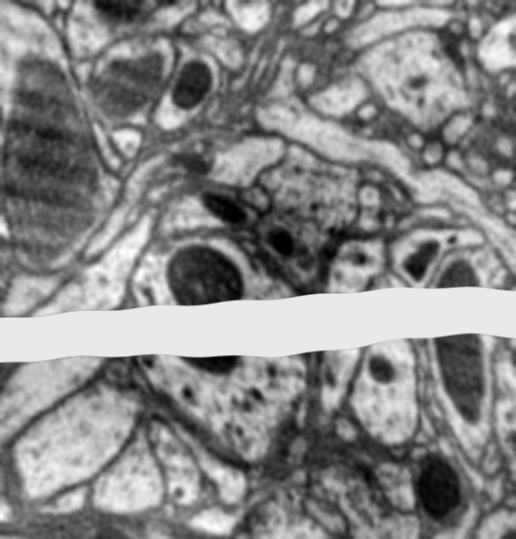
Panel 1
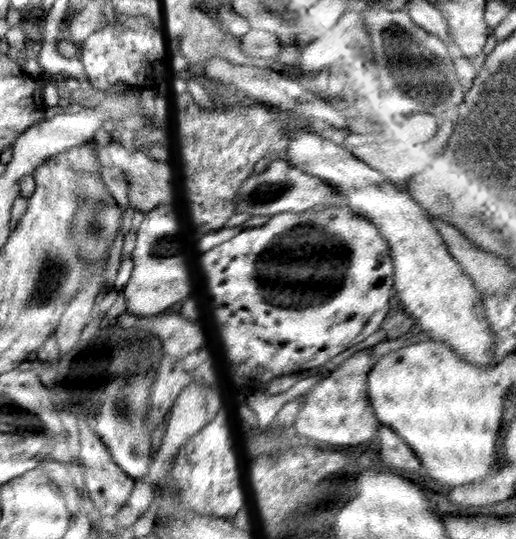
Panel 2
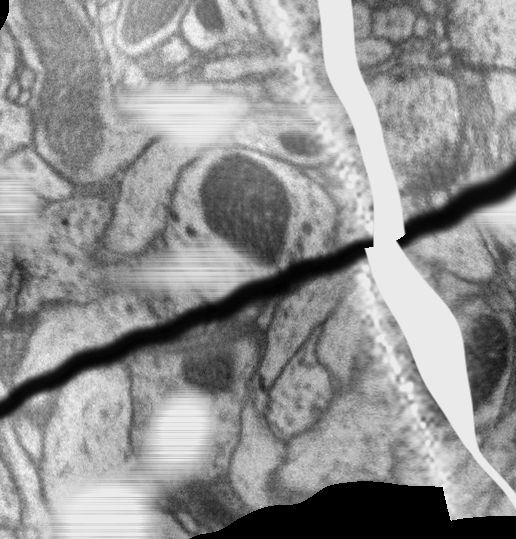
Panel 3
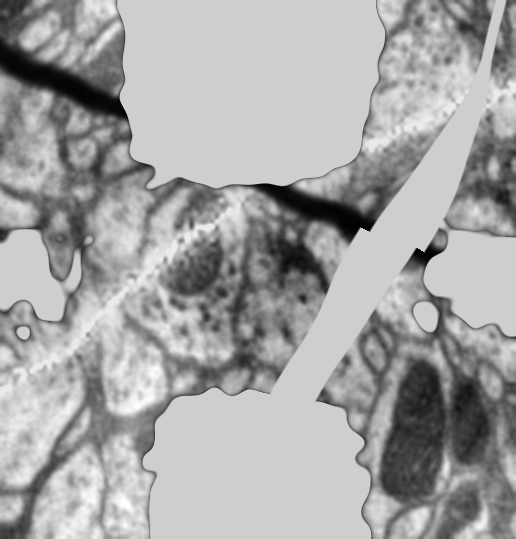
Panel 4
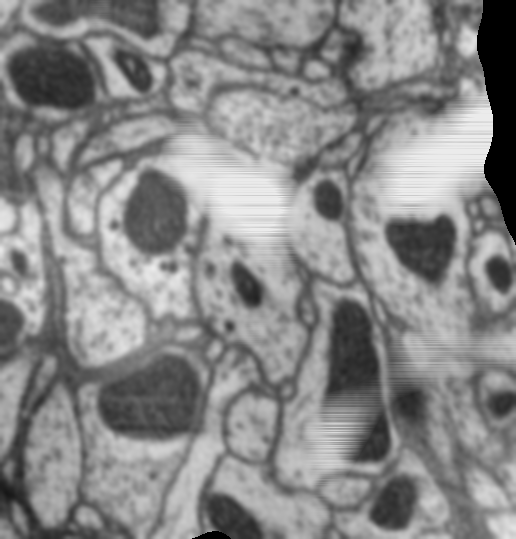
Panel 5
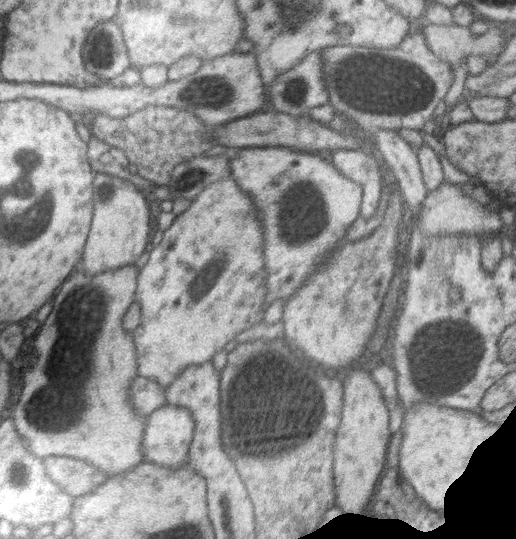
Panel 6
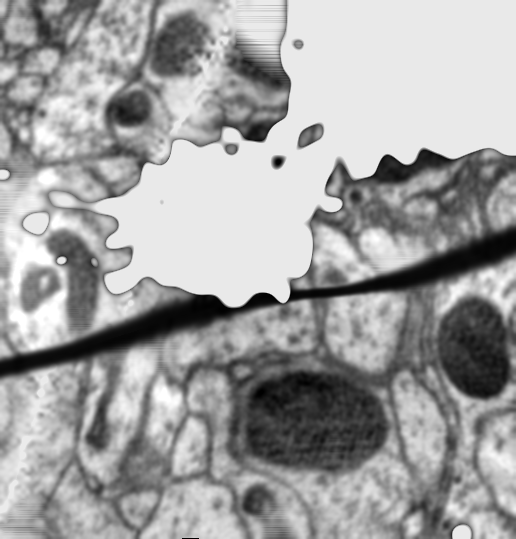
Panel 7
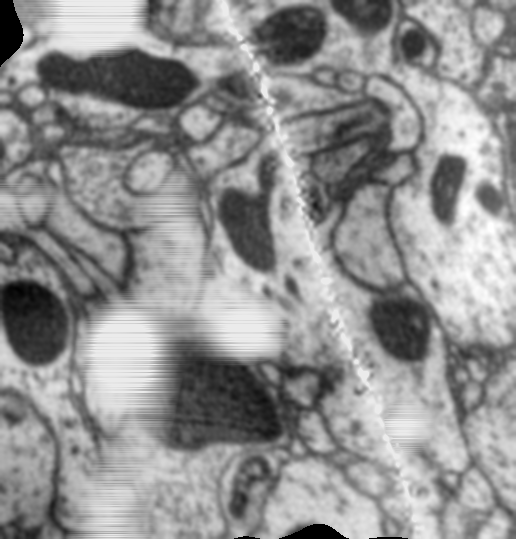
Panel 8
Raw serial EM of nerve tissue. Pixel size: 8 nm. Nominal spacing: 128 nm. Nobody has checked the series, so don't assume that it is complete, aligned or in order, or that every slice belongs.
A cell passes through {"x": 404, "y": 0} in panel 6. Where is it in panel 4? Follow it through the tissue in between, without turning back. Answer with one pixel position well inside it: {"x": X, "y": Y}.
{"x": 98, "y": 3}

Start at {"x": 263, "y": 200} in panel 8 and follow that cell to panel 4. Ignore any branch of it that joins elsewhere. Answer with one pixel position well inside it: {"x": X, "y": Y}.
{"x": 281, "y": 311}

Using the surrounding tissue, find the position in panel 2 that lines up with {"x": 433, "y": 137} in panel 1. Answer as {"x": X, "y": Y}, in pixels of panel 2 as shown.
{"x": 145, "y": 56}

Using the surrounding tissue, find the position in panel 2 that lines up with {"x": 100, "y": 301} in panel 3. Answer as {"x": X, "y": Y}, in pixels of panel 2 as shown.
{"x": 450, "y": 360}

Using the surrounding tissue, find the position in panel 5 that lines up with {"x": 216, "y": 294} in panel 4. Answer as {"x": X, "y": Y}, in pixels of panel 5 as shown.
{"x": 193, "y": 253}

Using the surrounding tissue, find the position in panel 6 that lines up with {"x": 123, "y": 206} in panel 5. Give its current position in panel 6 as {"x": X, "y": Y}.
{"x": 335, "y": 200}

